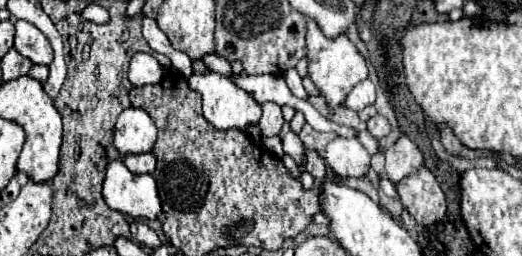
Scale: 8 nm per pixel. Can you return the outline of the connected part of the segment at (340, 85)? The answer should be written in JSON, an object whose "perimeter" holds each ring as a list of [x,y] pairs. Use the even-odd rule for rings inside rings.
{"perimeter":[[[314,21],[306,23],[306,31],[308,31],[306,45],[308,45],[308,59],[310,59],[308,75],[314,81],[314,85],[318,87],[318,91],[322,93],[322,97],[328,101],[328,105],[338,107],[344,103],[352,87],[368,77],[366,61],[346,35],[340,35],[338,39],[326,39]]]}

